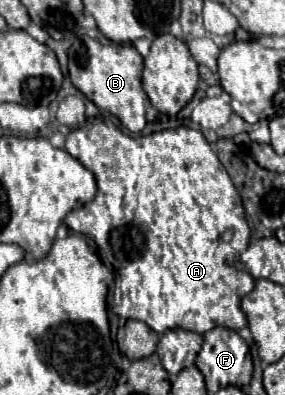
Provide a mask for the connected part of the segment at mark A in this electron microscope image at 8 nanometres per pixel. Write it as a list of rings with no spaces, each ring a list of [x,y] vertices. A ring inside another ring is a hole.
[[[92,118],[86,122],[86,126],[82,128],[76,128],[68,134],[66,138],[66,152],[72,154],[74,158],[78,158],[94,176],[96,176],[96,184],[98,184],[98,192],[96,192],[96,198],[88,204],[84,204],[82,208],[78,210],[72,210],[64,224],[74,230],[74,232],[80,232],[80,234],[88,234],[97,247],[102,250],[102,254],[112,254],[116,260],[122,262],[122,268],[120,268],[115,274],[115,292],[112,305],[112,311],[122,318],[134,318],[134,320],[142,320],[146,322],[154,332],[162,334],[164,330],[170,330],[170,328],[184,328],[184,330],[190,330],[190,332],[198,332],[198,334],[204,334],[216,326],[224,326],[224,328],[232,328],[232,330],[240,330],[248,324],[246,320],[246,314],[242,312],[240,308],[240,300],[254,290],[254,280],[248,272],[240,272],[234,262],[236,258],[240,256],[240,252],[244,252],[248,248],[248,242],[250,242],[250,228],[246,224],[246,218],[244,218],[244,206],[242,206],[242,200],[240,200],[240,194],[236,192],[228,172],[224,170],[224,166],[220,164],[218,156],[214,154],[214,150],[210,148],[210,144],[206,142],[204,134],[200,130],[192,130],[192,128],[186,128],[186,126],[180,126],[176,130],[164,130],[164,132],[158,132],[150,134],[150,136],[128,136],[124,134],[120,128],[116,128],[112,122],[104,122],[100,118]],[[230,232],[230,238],[226,238],[224,234]]]

